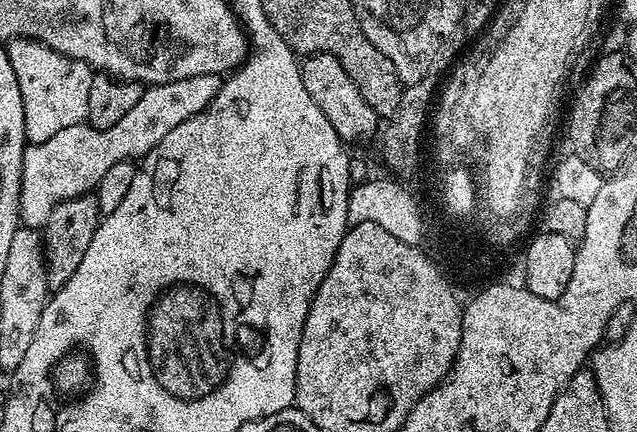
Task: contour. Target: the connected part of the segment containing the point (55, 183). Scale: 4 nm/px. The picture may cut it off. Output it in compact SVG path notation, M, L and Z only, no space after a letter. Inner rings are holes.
M216 74L186 77L185 80L149 85L142 100L114 124L114 128L96 130L81 124L62 128L58 136L24 147L22 176L20 177L20 221L25 226L43 228L50 212L58 204L82 194L95 191L102 176L114 164L139 160L149 154L171 129L182 120L197 115L220 91L223 79Z

